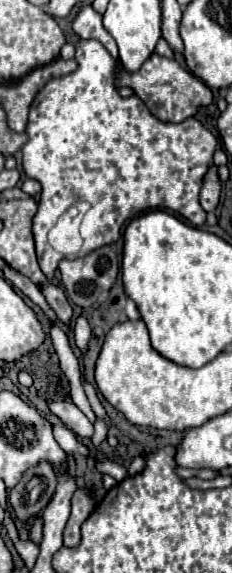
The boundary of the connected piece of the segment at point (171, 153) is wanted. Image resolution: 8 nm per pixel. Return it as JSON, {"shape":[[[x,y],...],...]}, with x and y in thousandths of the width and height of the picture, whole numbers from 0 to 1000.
{"shape":[[[405,68],[345,72],[328,79],[328,106],[336,120],[319,127],[207,141],[138,176],[112,218],[121,250],[95,260],[103,305],[155,312],[181,323],[164,368],[138,382],[155,445],[172,469],[198,480],[198,490],[164,497],[172,504],[224,494],[250,459],[276,449],[293,449],[233,438],[207,428],[198,410],[241,393],[259,372],[276,372],[328,351],[379,351],[397,358],[379,372],[397,375],[397,393],[345,393],[362,428],[336,445],[302,449],[362,449],[422,431],[509,421],[526,396],[560,382],[629,368],[750,368],[776,372],[836,396],[862,396],[888,386],[888,368],[853,354],[853,337],[871,326],[871,312],[897,298],[897,288],[914,284],[931,239],[845,208],[802,208],[784,215],[707,215],[681,204],[664,204],[595,169],[517,169],[509,155],[491,152],[491,103],[440,82],[440,75]]]}

